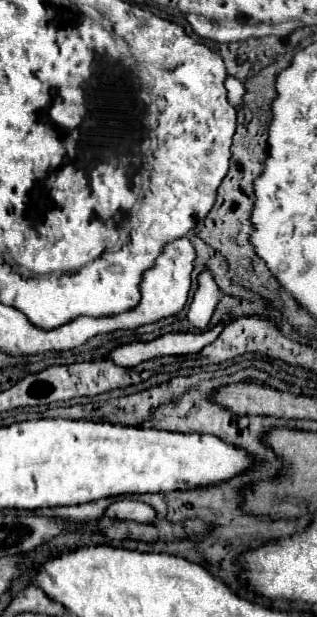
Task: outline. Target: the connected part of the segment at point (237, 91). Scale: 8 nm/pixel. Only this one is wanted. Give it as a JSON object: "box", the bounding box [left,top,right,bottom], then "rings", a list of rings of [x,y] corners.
{"box":[226,75,246,109],"rings":[[[228,75],[228,79],[226,79],[226,89],[228,89],[228,99],[230,99],[230,105],[234,105],[236,109],[240,109],[240,107],[244,105],[244,95],[246,95],[244,83]]]}

